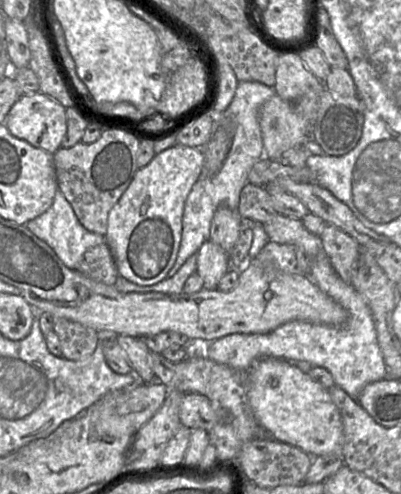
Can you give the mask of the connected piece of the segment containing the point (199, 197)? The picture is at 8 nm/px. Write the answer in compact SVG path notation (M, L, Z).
M238 81L235 96L229 107L221 114L215 115L212 135L221 126L232 126L232 146L220 171L212 178L199 179L194 184L184 205L182 217L181 243L173 267L167 273L167 278L161 282L141 286L119 276L115 288L122 293L159 292L166 295L178 295L183 291L186 280L196 272L198 251L209 240L210 226L213 216L219 207L227 207L238 212L240 193L248 183L248 173L252 166L264 157L264 146L259 125L261 106L276 94L274 87L268 87L257 81Z

